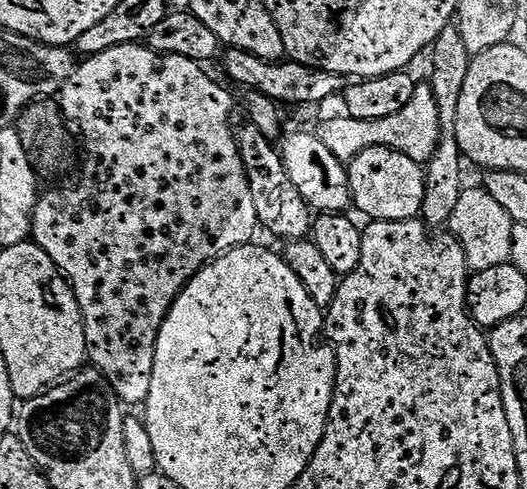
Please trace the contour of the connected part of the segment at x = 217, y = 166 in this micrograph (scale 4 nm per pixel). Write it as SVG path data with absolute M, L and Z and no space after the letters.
M139 42L118 44L96 51L94 56L86 57L71 73L57 97L59 106L63 109L63 117L74 125L78 139L80 136L87 147L87 165L83 168L83 177L80 178L79 185L72 192L44 191L40 195L35 204L35 213L31 216L31 236L34 244L41 246L41 250L45 250L49 258L53 258L53 262L75 292L83 315L87 360L107 377L116 396L127 406L130 404L143 406L147 403L149 382L153 374L155 343L167 317L167 311L179 297L179 291L218 256L239 248L242 244L252 243L256 239L255 228L260 227L257 206L253 206L253 190L249 190L245 166L235 141L236 129L233 124L231 128L231 96L217 81L210 80L203 70L205 68L202 63L187 57L166 56Z

